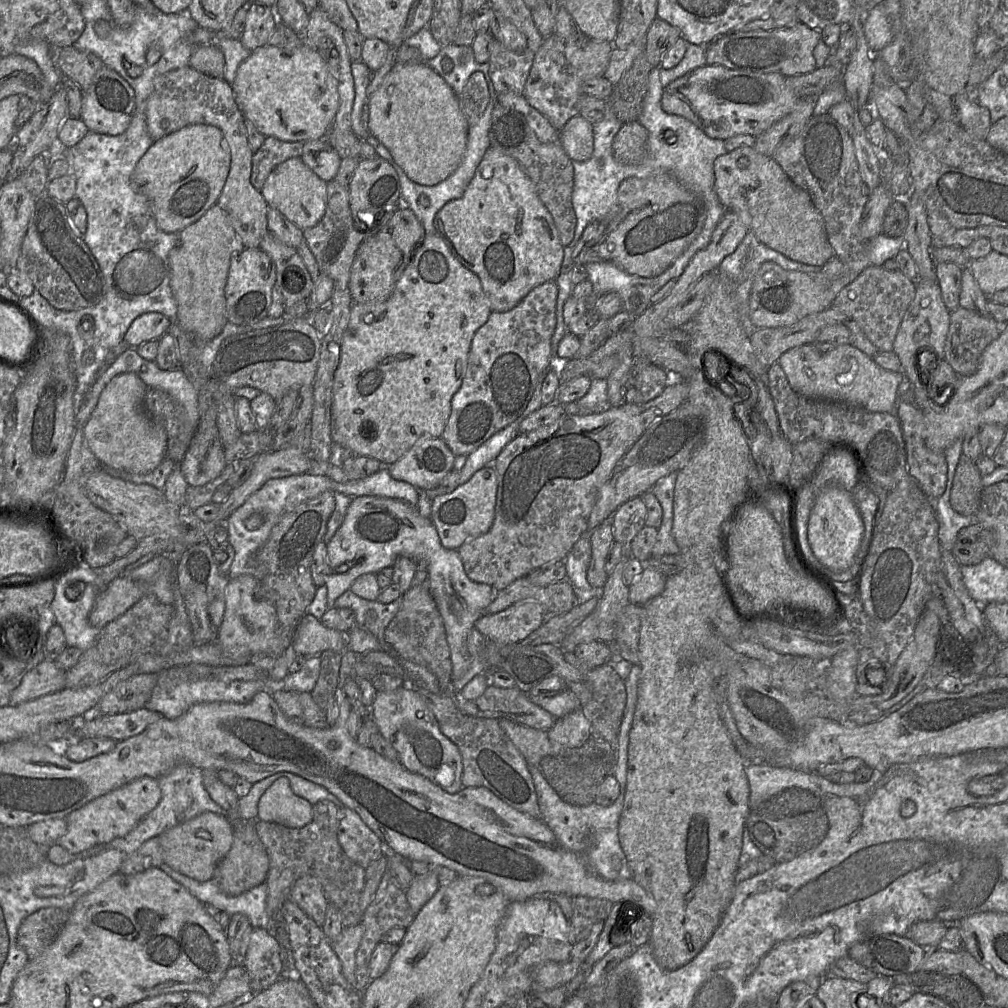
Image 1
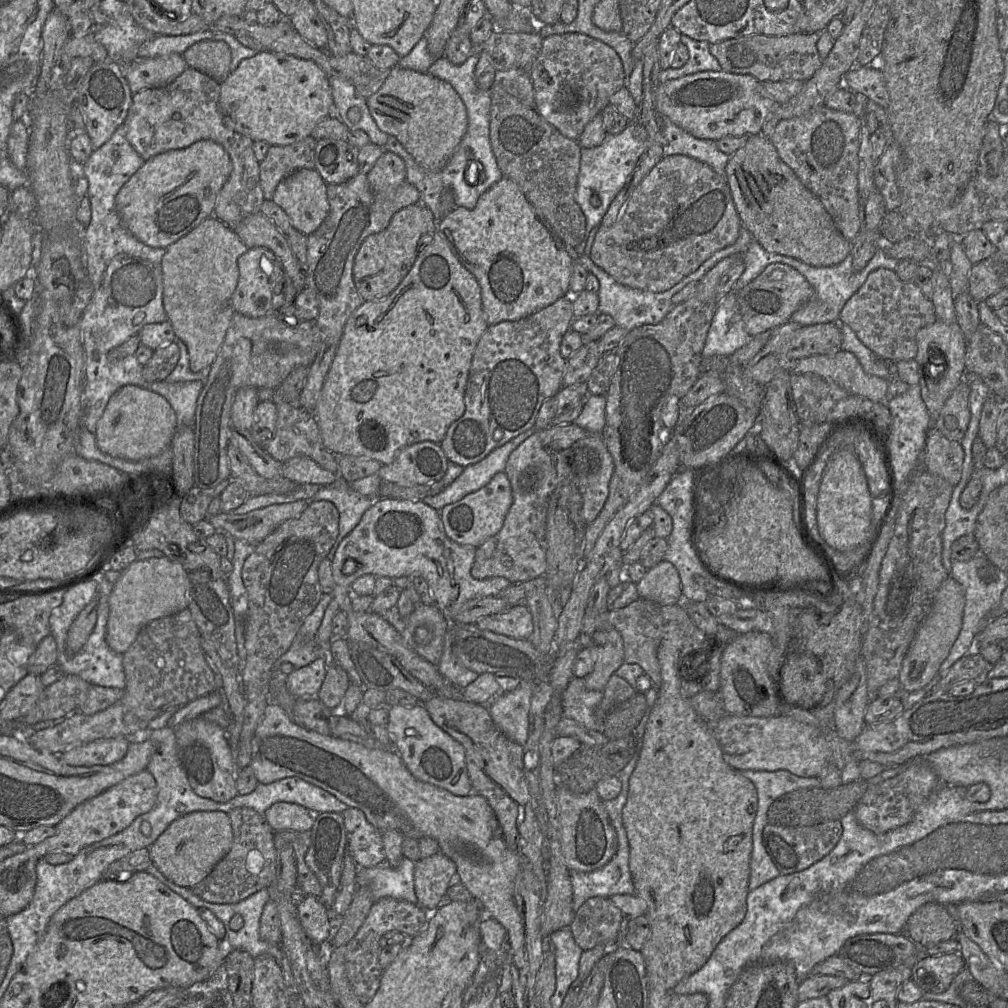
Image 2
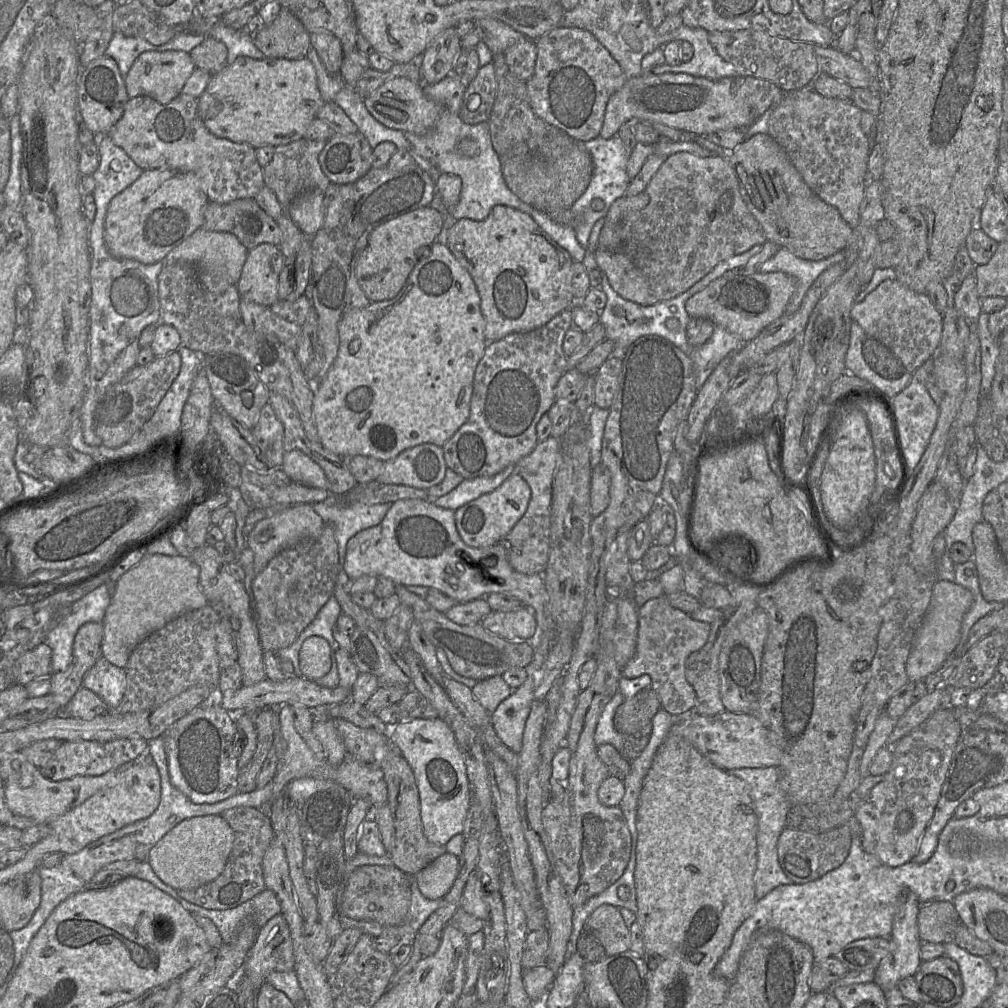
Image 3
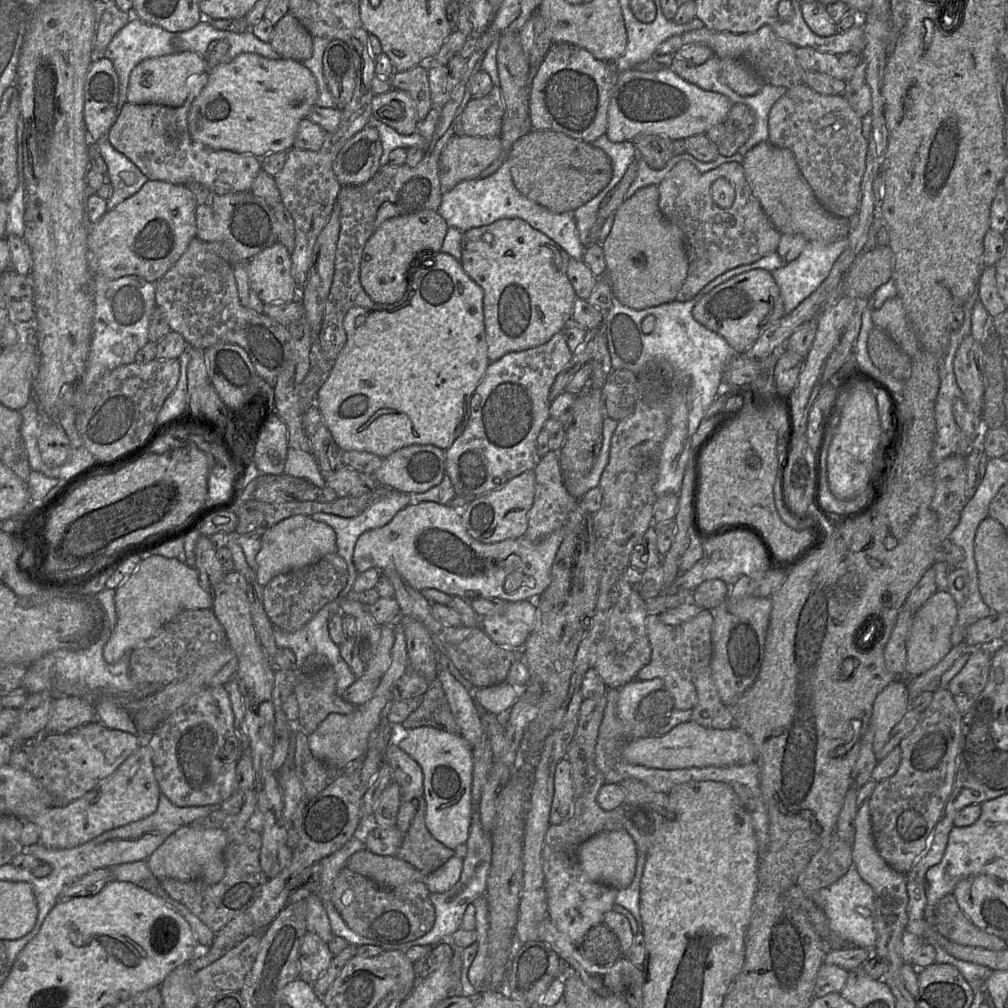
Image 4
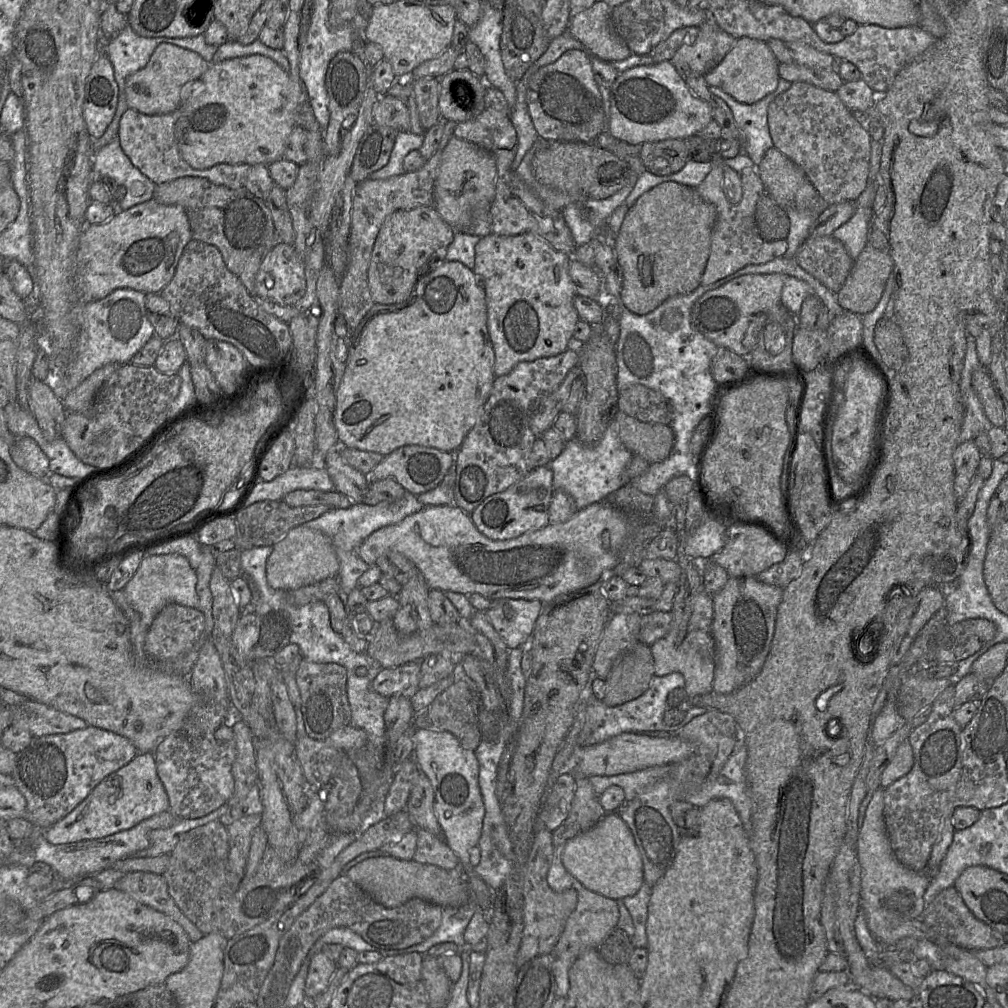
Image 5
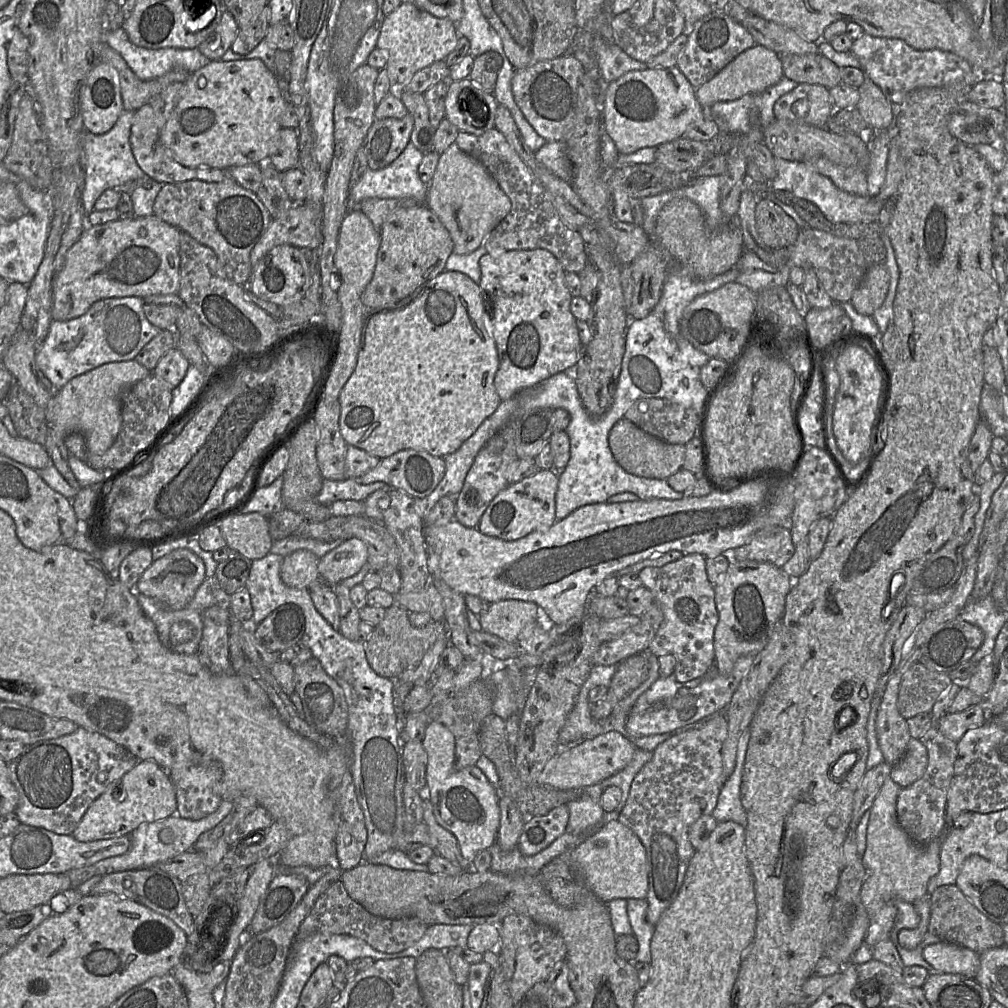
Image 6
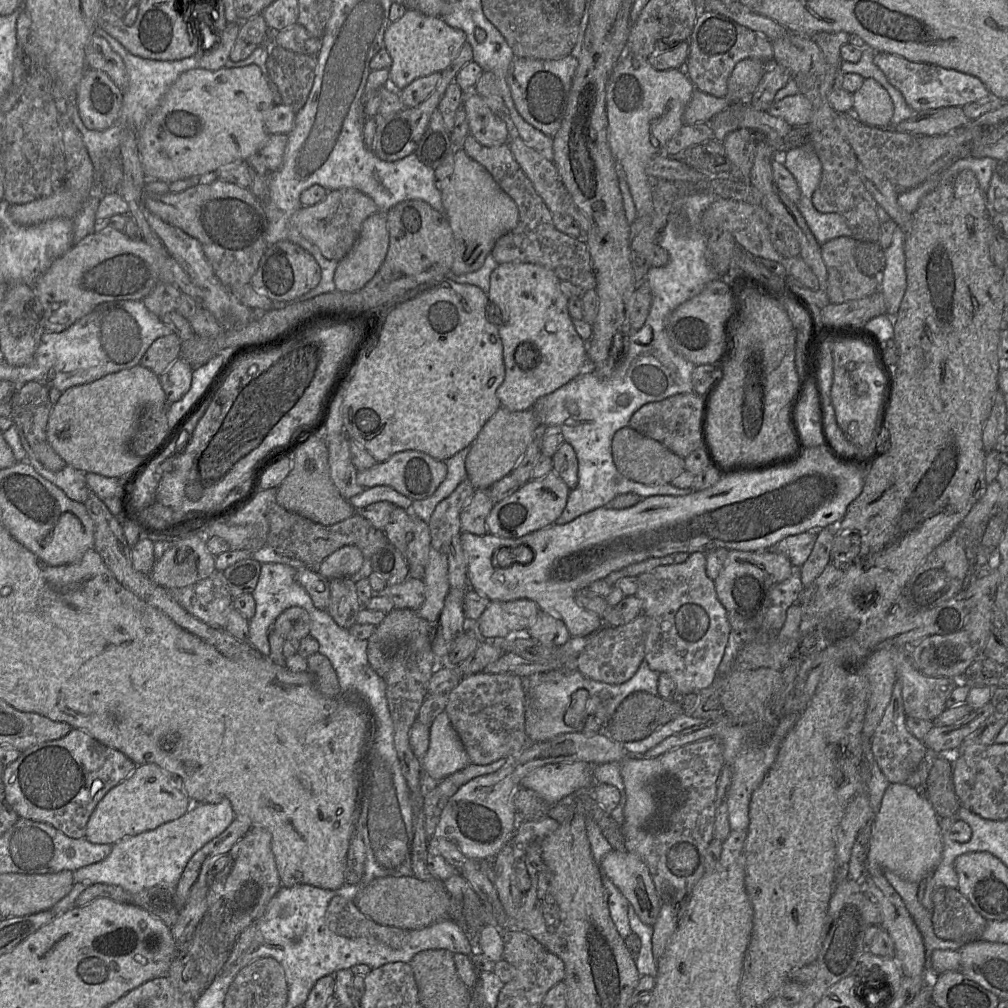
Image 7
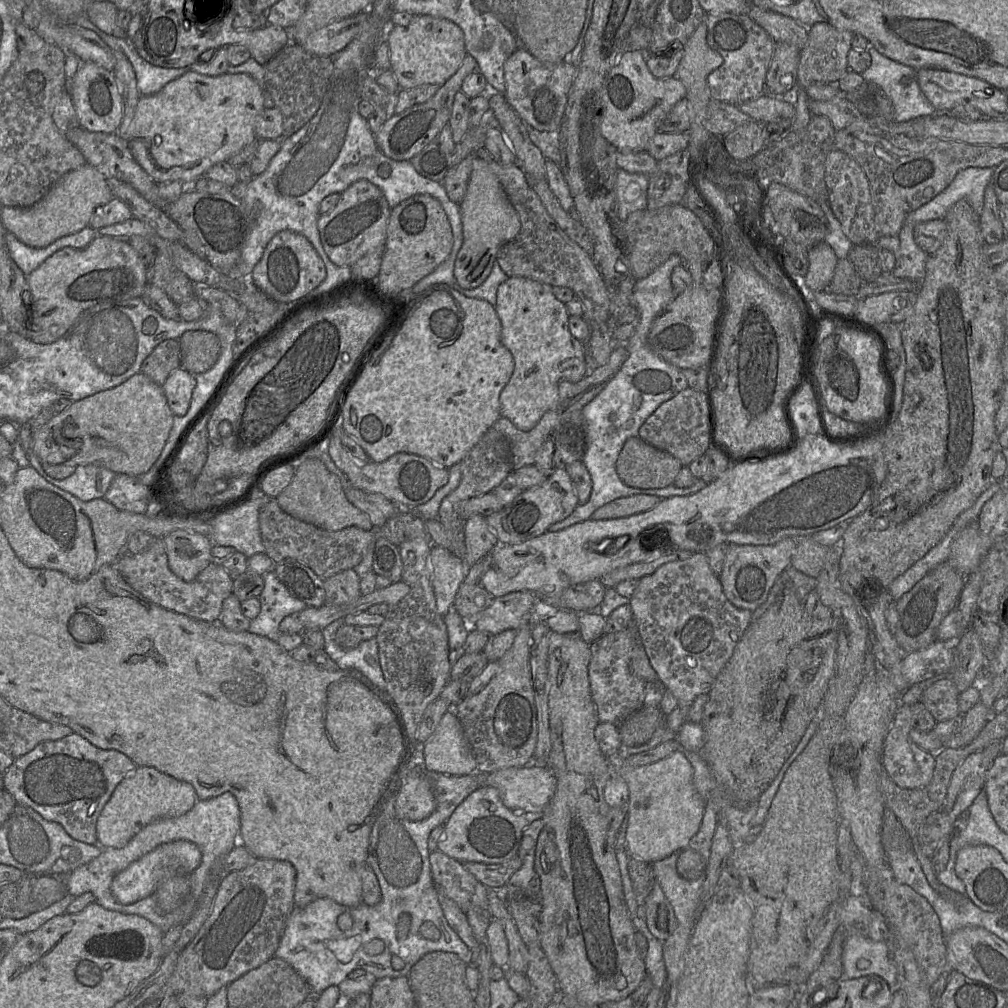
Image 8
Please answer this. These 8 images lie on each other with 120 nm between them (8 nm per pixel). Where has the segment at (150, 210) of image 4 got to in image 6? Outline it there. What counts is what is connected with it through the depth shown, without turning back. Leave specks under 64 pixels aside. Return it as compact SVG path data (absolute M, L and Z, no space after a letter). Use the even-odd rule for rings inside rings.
M155 215L117 219L87 226L68 250L63 267L52 280L52 320L67 321L85 314L97 301L107 298L177 294L180 286L179 239L181 230Z

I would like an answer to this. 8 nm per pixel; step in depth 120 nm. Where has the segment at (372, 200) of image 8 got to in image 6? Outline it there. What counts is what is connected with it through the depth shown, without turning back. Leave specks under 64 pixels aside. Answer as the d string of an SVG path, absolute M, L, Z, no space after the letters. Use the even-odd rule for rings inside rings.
M294 204L271 224L250 253L254 266L273 247L289 244L298 248L316 250L322 243L322 204Z

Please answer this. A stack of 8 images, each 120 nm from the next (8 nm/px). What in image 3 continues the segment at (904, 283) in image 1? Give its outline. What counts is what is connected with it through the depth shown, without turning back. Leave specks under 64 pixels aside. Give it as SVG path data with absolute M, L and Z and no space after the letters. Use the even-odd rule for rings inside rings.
M897 279L881 282L851 309L851 318L865 333L883 343L910 372L914 373L940 349L943 315L926 293L917 293Z

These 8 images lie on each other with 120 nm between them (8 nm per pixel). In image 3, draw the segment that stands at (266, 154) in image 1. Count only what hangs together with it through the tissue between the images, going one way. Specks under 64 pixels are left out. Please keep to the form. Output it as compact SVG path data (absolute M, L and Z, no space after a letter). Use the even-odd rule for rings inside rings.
M302 138L298 141L275 147L272 160L263 168L264 185L271 189L277 200L286 208L299 194L313 189L324 192L331 184L319 164L319 155L325 147L325 140L309 140Z

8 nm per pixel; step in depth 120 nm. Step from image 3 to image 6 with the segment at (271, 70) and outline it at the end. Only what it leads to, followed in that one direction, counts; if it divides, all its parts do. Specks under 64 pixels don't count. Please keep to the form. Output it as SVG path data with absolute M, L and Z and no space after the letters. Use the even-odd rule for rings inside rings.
M261 59L210 61L206 66L191 73L184 84L184 94L181 96L180 100L178 101L175 109L173 110L171 116L169 117L160 134L161 143L171 151L173 158L179 164L188 168L218 169L229 169L231 167L248 164L262 165L266 163L268 158L278 150L279 134L282 129L281 118L289 101L279 86L279 78L276 76L275 73L273 73L267 68L265 63Z

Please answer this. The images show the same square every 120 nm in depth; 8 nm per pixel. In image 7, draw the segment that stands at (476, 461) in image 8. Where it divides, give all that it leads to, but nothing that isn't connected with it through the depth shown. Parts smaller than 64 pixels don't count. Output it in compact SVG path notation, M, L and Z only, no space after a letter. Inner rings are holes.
M466 478L447 498L438 503L428 523L431 536L430 546L444 554L448 559L450 589L461 589L466 592L469 589L469 581L467 577L467 560L460 540L462 533L460 514L475 491L476 488Z

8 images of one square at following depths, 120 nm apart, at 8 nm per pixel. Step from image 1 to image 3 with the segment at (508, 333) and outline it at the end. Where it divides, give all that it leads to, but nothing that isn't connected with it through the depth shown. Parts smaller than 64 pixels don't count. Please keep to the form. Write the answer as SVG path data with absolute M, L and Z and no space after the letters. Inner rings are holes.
M571 309L564 310L553 317L545 325L528 332L512 333L506 337L487 345L485 354L479 362L474 376L474 387L470 401L470 415L468 421L464 423L455 434L443 445L444 458L446 465L454 472L460 474L463 479L475 477L490 477L498 474L511 465L516 465L521 459L533 452L538 444L536 426L540 418L548 413L555 402L555 389L562 376L567 370L568 357L563 351L563 340L566 332L573 326Z

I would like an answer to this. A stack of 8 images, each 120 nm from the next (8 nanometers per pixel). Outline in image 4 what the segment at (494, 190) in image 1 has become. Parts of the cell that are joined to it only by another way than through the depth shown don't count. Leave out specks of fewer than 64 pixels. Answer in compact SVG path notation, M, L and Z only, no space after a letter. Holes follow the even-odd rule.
M504 218L463 233L460 263L483 289L490 363L510 352L548 342L571 321L575 290L567 276L570 256L544 233L520 218Z

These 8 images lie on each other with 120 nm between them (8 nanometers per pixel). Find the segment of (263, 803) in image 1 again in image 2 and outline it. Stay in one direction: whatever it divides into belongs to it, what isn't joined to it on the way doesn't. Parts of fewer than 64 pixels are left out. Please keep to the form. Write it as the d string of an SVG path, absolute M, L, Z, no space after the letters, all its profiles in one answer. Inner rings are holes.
M274 803L263 815L275 832L311 831L314 823L314 813L307 808L294 803Z

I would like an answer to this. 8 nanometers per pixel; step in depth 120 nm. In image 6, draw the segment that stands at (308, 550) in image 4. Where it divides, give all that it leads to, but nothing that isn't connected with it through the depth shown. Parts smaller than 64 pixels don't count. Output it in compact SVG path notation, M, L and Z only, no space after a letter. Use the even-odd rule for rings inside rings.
M296 550L283 557L280 577L291 588L308 589L315 581L321 580L318 572L319 558L308 550Z

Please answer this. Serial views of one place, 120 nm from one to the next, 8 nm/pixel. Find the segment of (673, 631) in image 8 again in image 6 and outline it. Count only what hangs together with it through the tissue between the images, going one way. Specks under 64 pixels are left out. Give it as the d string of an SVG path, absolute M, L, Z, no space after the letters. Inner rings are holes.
M694 553L660 567L646 567L639 576L663 612L663 621L648 651L656 657L671 654L676 659L674 671L678 682L703 679L715 664L714 631L719 621L715 587L709 582L706 557Z

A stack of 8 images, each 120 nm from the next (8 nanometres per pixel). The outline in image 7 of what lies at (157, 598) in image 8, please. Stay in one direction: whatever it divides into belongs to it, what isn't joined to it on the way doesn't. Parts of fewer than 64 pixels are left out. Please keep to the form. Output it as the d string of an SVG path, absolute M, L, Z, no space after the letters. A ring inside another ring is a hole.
M222 572L186 587L167 589L172 598L189 614L210 627L224 629L234 598Z

